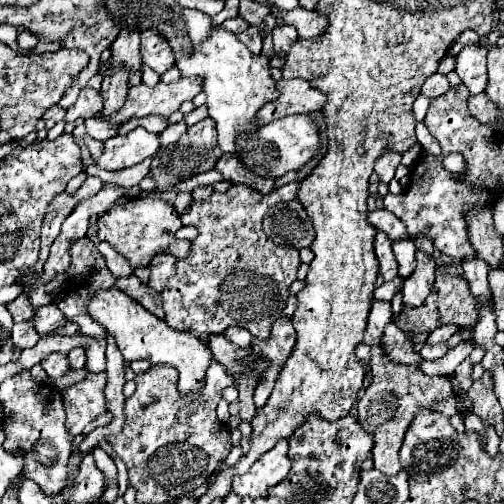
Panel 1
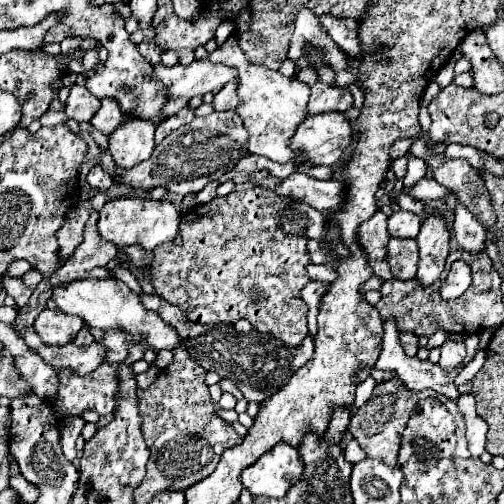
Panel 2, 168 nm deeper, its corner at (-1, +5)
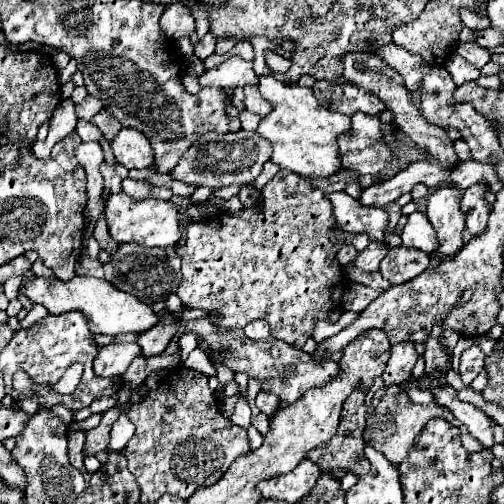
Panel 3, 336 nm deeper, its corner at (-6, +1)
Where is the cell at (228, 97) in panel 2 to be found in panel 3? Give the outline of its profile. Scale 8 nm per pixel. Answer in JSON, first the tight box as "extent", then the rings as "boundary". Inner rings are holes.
{"extent":[243,85,271,117],"boundary":[[[247,85],[243,89],[245,89],[245,109],[247,111],[257,113],[261,117],[271,111],[271,105],[267,101],[263,101],[263,97],[259,95],[259,89],[255,85]]]}

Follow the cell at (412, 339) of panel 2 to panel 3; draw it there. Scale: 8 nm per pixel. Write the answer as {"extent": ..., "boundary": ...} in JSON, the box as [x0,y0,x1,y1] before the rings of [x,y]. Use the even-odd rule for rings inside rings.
{"extent":[383,341,419,385],"boundary":[[[401,341],[399,345],[393,345],[387,369],[383,373],[385,385],[401,385],[401,381],[407,381],[411,377],[411,369],[415,367],[417,357],[419,355],[411,341]]]}

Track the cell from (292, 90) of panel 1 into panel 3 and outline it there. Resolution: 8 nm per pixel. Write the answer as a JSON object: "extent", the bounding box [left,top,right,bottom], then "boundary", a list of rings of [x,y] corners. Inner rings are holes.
{"extent":[313,79,385,115],"boundary":[[[321,79],[321,81],[315,81],[313,93],[325,109],[339,111],[343,115],[353,115],[357,111],[365,115],[377,115],[379,111],[385,109],[385,105],[375,95],[351,83],[331,85],[329,81]]]}

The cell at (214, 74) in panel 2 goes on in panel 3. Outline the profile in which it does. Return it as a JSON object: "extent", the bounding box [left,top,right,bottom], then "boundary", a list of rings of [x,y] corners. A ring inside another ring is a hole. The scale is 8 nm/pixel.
{"extent":[197,57,259,89],"boundary":[[[231,57],[225,63],[221,63],[215,69],[209,69],[197,77],[201,87],[219,87],[219,89],[231,89],[231,87],[245,87],[245,85],[257,85],[259,77],[253,71],[253,61],[243,61],[241,57]]]}

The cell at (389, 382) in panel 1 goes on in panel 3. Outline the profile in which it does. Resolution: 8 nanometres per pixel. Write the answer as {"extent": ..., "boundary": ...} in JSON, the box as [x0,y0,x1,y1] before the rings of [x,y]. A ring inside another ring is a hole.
{"extent":[363,385,484,465],"boundary":[[[389,385],[387,387],[381,403],[375,407],[373,415],[367,417],[367,425],[365,425],[365,431],[363,431],[363,439],[365,439],[367,445],[371,445],[379,453],[383,453],[391,463],[399,465],[407,457],[407,453],[409,453],[409,449],[411,449],[417,433],[423,429],[423,425],[431,417],[443,417],[449,423],[457,426],[461,432],[462,445],[468,452],[475,453],[484,449],[482,444],[470,435],[465,425],[458,424],[458,420],[449,413],[447,407],[439,407],[439,405],[415,405],[415,403],[409,401],[407,393],[401,391],[399,385]]]}

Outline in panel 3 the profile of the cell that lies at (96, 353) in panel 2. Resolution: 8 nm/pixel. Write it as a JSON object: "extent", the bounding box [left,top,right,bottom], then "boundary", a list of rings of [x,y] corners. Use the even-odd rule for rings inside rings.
{"extent":[93,343,139,377],"boundary":[[[121,343],[121,345],[105,345],[99,347],[99,353],[93,361],[93,369],[99,377],[115,377],[123,375],[129,363],[139,355],[139,345],[135,343]]]}

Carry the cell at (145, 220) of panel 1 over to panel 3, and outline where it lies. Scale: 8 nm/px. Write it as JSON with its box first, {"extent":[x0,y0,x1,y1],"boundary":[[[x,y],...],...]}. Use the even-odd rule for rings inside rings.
{"extent":[105,193,179,247],"boundary":[[[125,193],[111,195],[105,205],[105,217],[109,235],[117,243],[139,243],[145,247],[171,247],[179,241],[179,211],[171,201],[159,201],[159,199],[143,199],[143,201],[131,201]]]}

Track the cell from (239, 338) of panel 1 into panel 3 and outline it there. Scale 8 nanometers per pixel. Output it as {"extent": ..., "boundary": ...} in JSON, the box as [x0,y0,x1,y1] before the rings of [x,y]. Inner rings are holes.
{"extent":[245,319,271,341],"boundary":[[[255,319],[255,321],[251,321],[249,325],[245,325],[245,335],[249,337],[249,339],[257,339],[257,341],[261,341],[261,339],[267,339],[271,333],[269,333],[269,325],[263,321],[263,319]]]}

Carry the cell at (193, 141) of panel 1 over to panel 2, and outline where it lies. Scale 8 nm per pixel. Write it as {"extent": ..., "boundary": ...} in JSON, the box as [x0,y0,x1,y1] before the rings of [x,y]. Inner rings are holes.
{"extent":[102,111,250,197],"boundary":[[[222,111],[208,117],[196,117],[190,125],[182,125],[172,131],[160,145],[156,145],[152,157],[140,163],[136,169],[118,169],[106,151],[102,151],[102,167],[108,173],[120,177],[130,187],[146,191],[154,187],[166,187],[170,193],[184,197],[190,193],[200,193],[210,181],[218,181],[224,173],[232,171],[242,157],[248,157],[248,139],[250,135],[244,129],[242,117],[236,111]]]}

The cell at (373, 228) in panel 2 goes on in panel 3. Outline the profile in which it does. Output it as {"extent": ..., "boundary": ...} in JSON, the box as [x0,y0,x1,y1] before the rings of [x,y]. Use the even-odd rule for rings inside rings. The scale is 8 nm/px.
{"extent":[327,191,389,241],"boundary":[[[345,191],[327,195],[335,221],[349,233],[365,233],[369,241],[385,241],[385,229],[389,225],[389,215],[385,209],[363,207],[357,199],[349,197]]]}

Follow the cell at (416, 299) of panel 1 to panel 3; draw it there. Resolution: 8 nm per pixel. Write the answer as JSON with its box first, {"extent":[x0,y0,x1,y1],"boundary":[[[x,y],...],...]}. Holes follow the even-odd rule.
{"extent":[427,187,465,261],"boundary":[[[439,187],[427,199],[427,219],[431,221],[439,247],[433,257],[445,261],[455,257],[463,247],[465,217],[459,209],[461,193],[451,187]]]}

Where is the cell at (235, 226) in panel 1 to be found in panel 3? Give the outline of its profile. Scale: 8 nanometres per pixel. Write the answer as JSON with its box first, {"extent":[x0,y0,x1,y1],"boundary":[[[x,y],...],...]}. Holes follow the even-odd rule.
{"extent":[177,169,370,347],"boundary":[[[281,169],[261,191],[261,201],[255,209],[241,209],[237,213],[219,211],[217,215],[205,221],[190,222],[183,231],[183,243],[189,243],[189,249],[177,249],[181,257],[183,281],[177,289],[183,305],[189,309],[203,309],[209,313],[209,319],[217,327],[225,329],[243,329],[251,319],[265,319],[271,327],[271,335],[303,347],[307,337],[311,337],[317,321],[327,317],[327,311],[335,309],[341,301],[341,295],[347,287],[343,267],[337,263],[335,279],[335,253],[343,244],[352,244],[363,251],[370,241],[365,234],[344,233],[347,241],[337,241],[329,235],[335,223],[331,213],[331,201],[323,191],[313,189],[297,173]]]}

